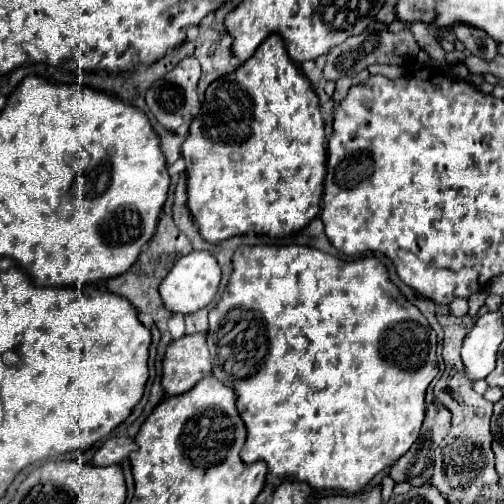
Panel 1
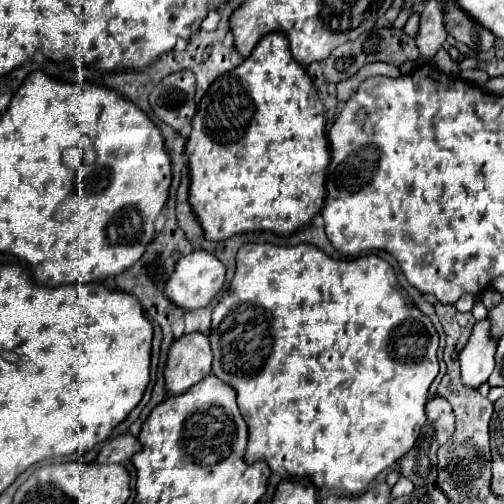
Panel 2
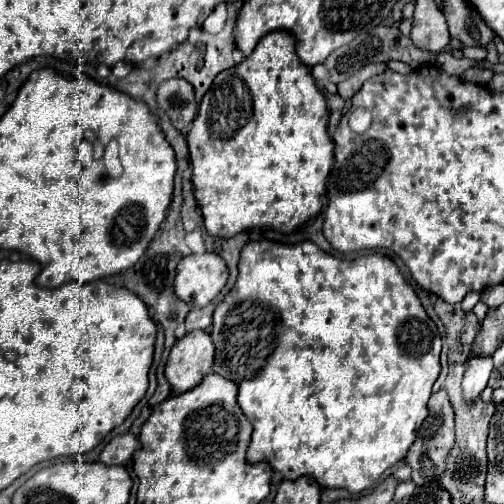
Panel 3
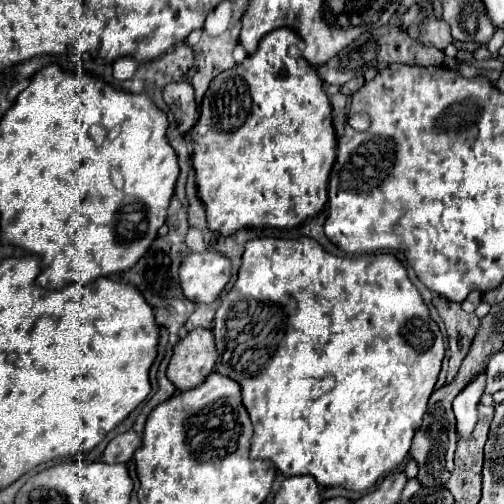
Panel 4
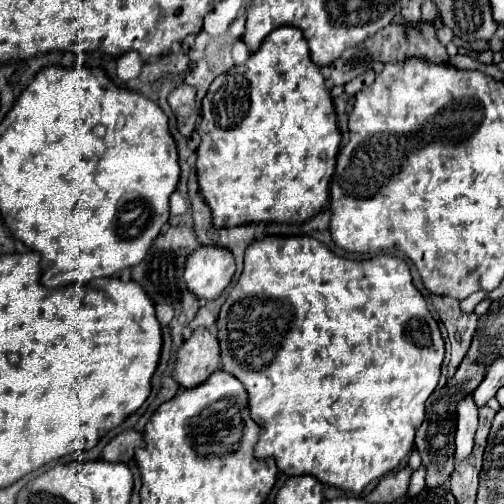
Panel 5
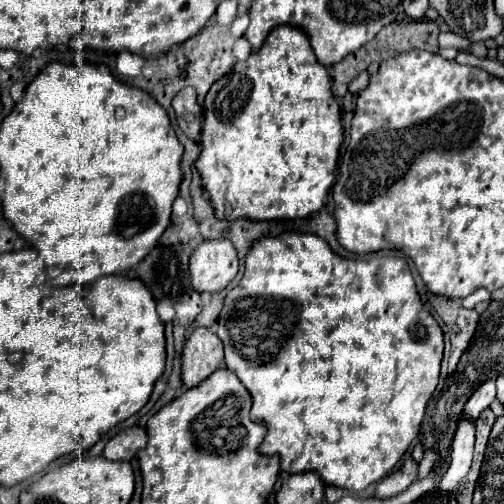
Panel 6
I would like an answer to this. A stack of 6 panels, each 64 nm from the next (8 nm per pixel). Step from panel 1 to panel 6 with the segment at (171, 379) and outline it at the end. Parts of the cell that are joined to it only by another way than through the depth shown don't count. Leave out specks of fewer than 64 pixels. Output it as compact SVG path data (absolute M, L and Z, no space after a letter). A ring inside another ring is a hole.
M196 328L182 350L182 382L186 388L194 388L204 382L212 372L224 366L224 354L220 338L208 328Z

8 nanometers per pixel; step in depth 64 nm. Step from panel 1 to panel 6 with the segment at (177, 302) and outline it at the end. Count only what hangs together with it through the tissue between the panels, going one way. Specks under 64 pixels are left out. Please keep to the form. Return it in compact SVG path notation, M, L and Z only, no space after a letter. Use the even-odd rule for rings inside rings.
M204 240L190 256L190 282L196 292L216 294L238 274L238 256L228 240Z

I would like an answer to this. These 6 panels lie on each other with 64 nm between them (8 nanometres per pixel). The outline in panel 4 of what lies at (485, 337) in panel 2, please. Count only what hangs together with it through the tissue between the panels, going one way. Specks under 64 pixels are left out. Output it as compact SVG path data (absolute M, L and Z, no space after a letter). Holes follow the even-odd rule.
M486 372L474 376L454 398L454 414L458 420L458 432L462 436L470 436L472 428L476 426L476 406L486 386Z

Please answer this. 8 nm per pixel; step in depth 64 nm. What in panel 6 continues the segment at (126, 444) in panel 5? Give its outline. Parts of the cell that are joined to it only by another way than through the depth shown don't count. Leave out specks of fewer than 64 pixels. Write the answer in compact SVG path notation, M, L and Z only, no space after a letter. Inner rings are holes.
M140 426L120 430L104 448L104 458L108 460L132 460L138 450L146 448L148 436Z

